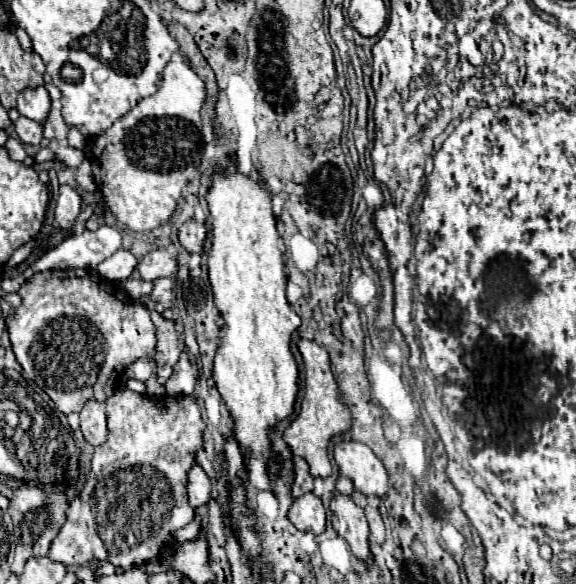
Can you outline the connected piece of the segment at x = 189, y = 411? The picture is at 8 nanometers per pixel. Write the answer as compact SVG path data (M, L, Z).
M118 390L106 400L108 410L108 440L96 446L92 456L92 470L82 492L70 502L66 510L66 524L52 540L48 558L66 566L82 566L94 560L108 560L116 568L130 568L152 558L162 558L174 544L174 532L194 520L194 508L186 496L186 476L194 466L196 452L202 448L202 434L206 424L200 414L198 400L192 396L164 396L154 398Z

